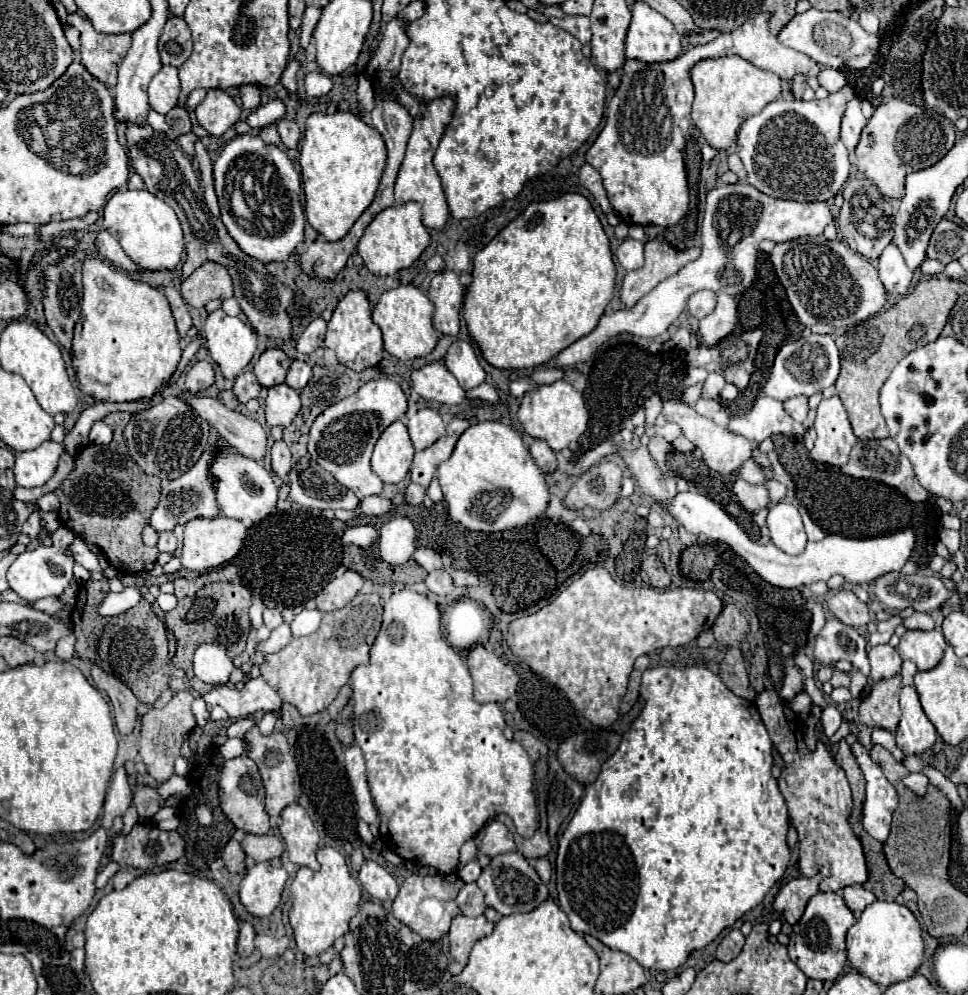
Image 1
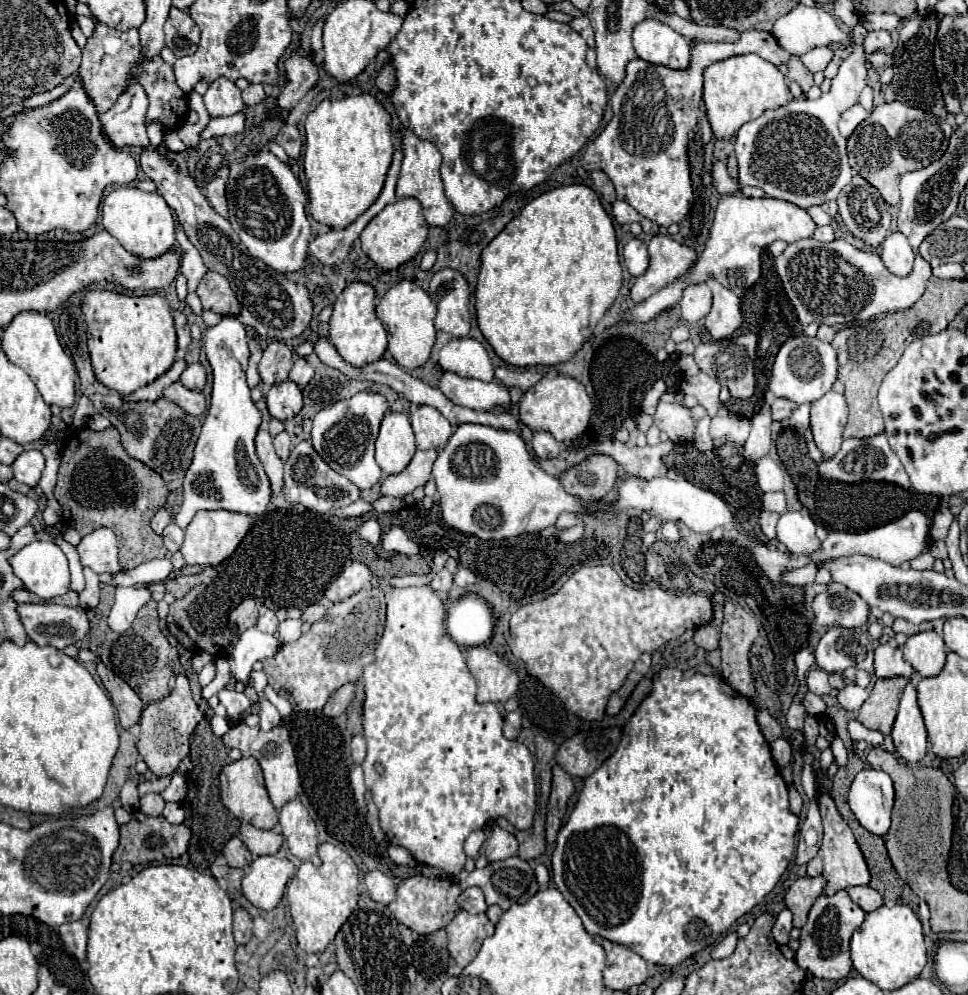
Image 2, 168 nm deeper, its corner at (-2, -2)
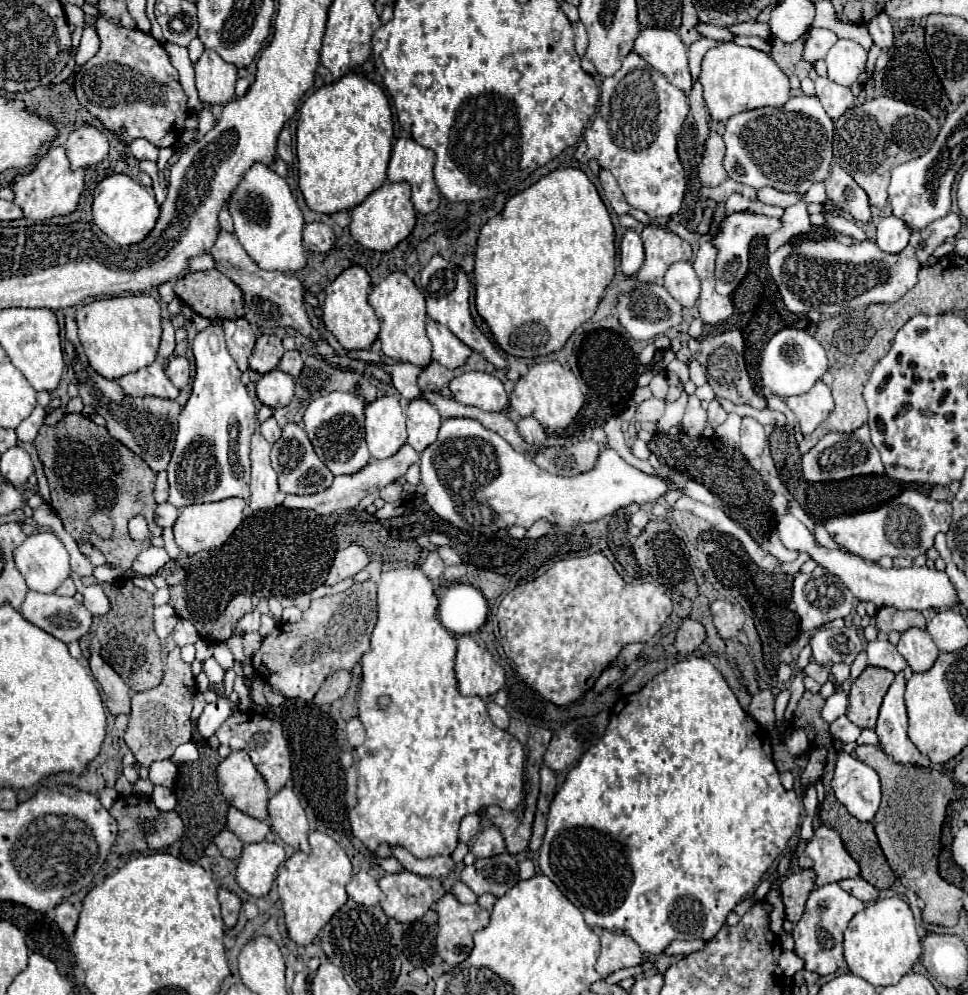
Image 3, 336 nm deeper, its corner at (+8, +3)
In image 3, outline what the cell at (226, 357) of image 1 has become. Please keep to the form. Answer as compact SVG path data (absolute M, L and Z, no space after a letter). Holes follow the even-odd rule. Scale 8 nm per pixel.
M209 325L193 339L197 375L193 393L179 415L179 431L169 475L169 503L183 509L193 503L223 501L229 497L249 499L249 441L257 425L255 403L241 383L241 371L225 345L221 325Z

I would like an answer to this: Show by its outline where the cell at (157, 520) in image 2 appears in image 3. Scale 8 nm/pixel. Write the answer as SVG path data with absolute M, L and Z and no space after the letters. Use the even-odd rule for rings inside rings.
M161 471L157 473L157 485L155 485L155 501L157 503L165 503L169 497L169 485L167 485L167 473Z

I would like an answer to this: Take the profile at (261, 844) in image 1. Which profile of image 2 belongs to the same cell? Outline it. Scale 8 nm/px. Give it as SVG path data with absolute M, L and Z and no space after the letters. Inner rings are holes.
M243 824L239 830L239 838L247 846L247 850L253 856L265 856L265 854L277 854L277 850L283 844L283 836L275 834L271 830L259 830L251 824Z

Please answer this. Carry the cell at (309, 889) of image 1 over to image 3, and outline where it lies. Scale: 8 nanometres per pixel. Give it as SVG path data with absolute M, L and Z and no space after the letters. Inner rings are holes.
M315 831L309 835L309 845L311 845L309 855L297 851L285 861L277 875L279 899L285 911L287 931L297 945L309 945L325 927L325 923L333 917L333 913L337 913L337 909L345 905L347 901L345 885L351 879L351 861L329 835Z

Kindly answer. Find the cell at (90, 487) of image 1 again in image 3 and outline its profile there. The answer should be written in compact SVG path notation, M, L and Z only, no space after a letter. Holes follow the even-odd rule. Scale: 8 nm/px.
M81 413L65 415L55 427L43 425L33 443L49 481L51 507L63 521L65 531L75 537L75 541L89 537L105 553L107 563L113 563L123 571L131 569L133 559L143 549L151 547L151 539L131 539L127 523L133 517L143 515L149 523L151 535L161 535L161 527L157 527L153 517L157 503L153 499L155 473L151 467L123 443L111 439L105 427L95 425ZM95 511L103 511L113 521L113 535L109 539L91 533L89 517Z

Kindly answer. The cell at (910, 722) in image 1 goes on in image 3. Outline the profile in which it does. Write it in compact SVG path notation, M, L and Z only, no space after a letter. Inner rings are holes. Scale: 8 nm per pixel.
M897 673L895 681L891 683L883 699L875 731L879 735L881 749L889 757L893 757L897 763L915 763L921 757L921 753L907 737L907 709L903 693L905 693L905 679L903 673Z

